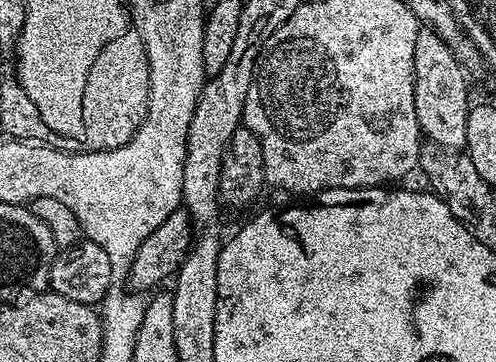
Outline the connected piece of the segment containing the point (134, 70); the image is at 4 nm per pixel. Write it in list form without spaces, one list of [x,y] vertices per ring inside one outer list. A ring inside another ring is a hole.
[[[129,28],[108,42],[90,66],[82,94],[83,147],[92,152],[124,148],[147,119],[150,92],[148,51],[140,32]]]

